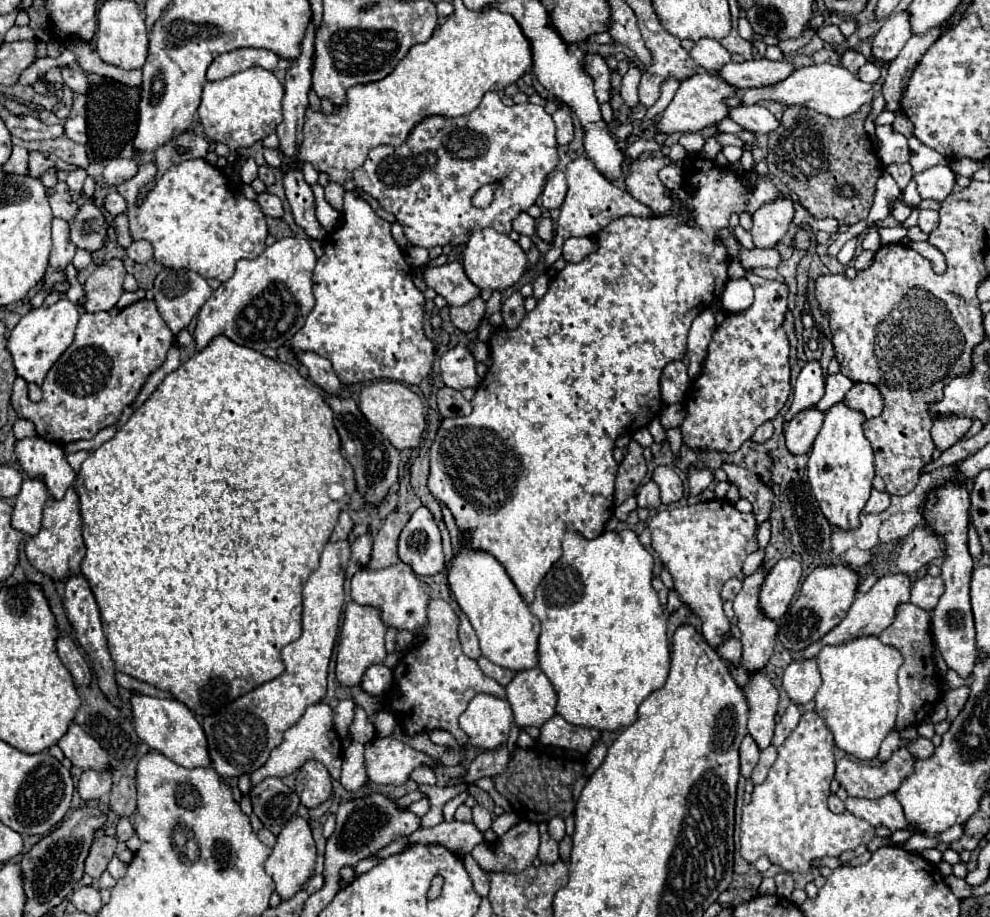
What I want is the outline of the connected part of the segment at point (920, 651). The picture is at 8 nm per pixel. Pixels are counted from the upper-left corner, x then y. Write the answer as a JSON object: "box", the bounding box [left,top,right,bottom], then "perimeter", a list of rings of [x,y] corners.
{"box":[878,602,942,730],"perimeter":[[[910,602],[900,604],[894,622],[878,636],[878,640],[882,644],[886,644],[886,646],[894,646],[904,658],[904,664],[898,670],[900,708],[898,708],[898,718],[896,718],[894,730],[902,730],[902,728],[908,728],[908,726],[920,726],[932,714],[936,704],[942,700],[942,676],[938,674],[936,664],[934,664],[934,640],[932,640],[932,632],[930,632],[930,614],[924,608],[918,608],[918,606],[910,604]]]}

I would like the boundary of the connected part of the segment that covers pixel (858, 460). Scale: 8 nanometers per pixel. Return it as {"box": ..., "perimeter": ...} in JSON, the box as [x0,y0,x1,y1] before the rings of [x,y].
{"box":[808,400,874,530],"perimeter":[[[844,400],[824,412],[824,424],[818,432],[810,458],[808,458],[808,480],[814,496],[832,526],[850,530],[858,526],[858,516],[870,498],[874,478],[874,452],[864,436],[866,416],[860,410],[850,408]]]}

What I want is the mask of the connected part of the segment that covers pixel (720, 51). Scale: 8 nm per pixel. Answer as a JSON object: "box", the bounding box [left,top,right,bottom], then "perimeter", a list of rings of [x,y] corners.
{"box":[690,38,730,72],"perimeter":[[[710,38],[698,40],[696,46],[690,50],[690,56],[698,66],[702,66],[708,72],[718,72],[724,64],[730,62],[728,50],[720,42]]]}

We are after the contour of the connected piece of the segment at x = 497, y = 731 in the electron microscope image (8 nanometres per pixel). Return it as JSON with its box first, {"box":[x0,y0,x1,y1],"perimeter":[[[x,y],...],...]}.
{"box":[460,694,514,750],"perimeter":[[[478,694],[478,696],[474,696],[472,702],[468,704],[468,708],[460,716],[460,728],[466,732],[470,744],[474,748],[480,748],[480,750],[500,748],[508,740],[512,722],[514,722],[514,714],[512,714],[510,704],[506,700],[494,698],[490,694]]]}

